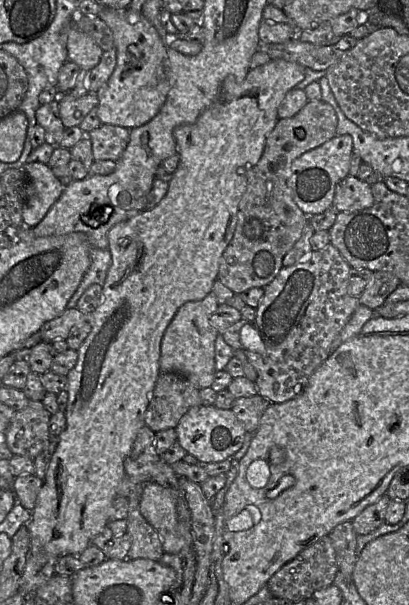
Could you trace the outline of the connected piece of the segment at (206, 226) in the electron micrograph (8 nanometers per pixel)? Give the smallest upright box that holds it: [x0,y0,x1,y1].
[27,59,305,557]

